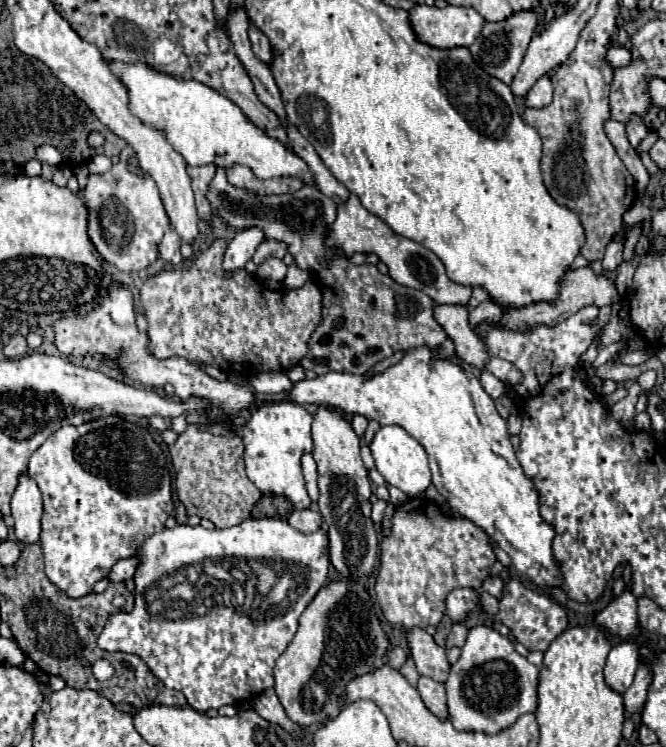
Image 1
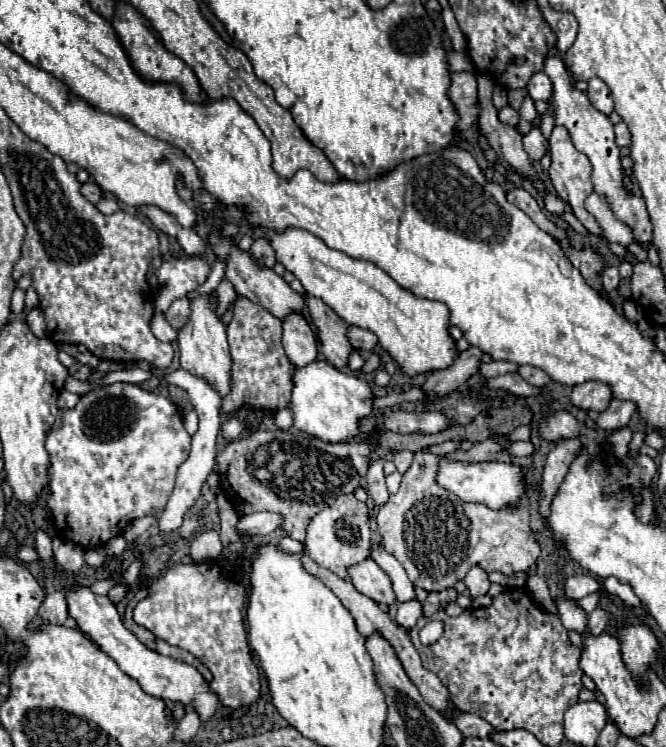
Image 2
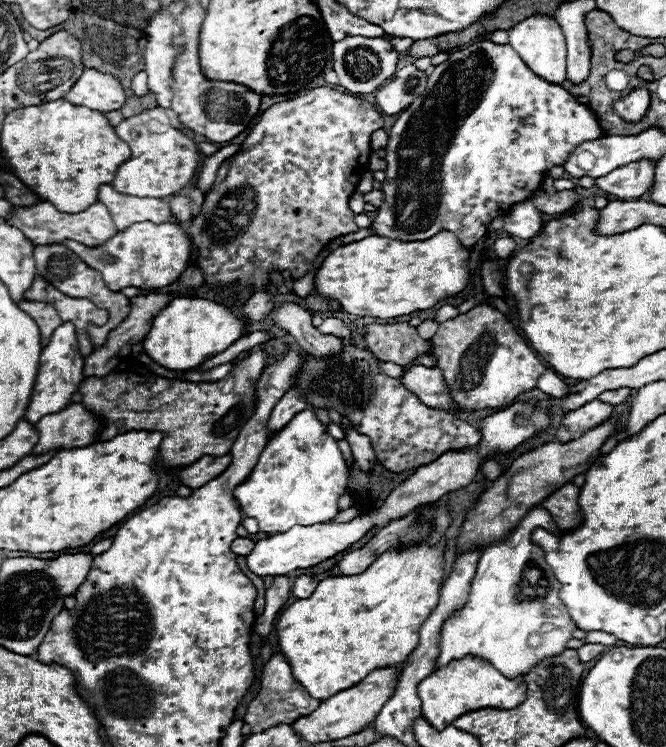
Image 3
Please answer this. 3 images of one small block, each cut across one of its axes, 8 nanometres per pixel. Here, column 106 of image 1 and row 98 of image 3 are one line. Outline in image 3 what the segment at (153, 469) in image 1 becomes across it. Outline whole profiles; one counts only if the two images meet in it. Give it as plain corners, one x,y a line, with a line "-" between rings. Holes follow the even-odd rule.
488,40
466,44
466,46
462,46
462,50
456,50
446,62
442,62
440,66
434,68
434,72
428,78
428,86
426,86
424,94
418,96
400,114
400,118
388,132
386,158
384,158
388,162
388,168
386,168
386,180
382,182
382,192
386,196
384,196
384,202
380,204
370,228
376,234
386,234
388,238
406,238
406,242
412,242
414,238
432,238
440,230
450,230
452,234
456,234
460,238
460,242
466,248
474,246
480,238
484,238
488,234
488,226
494,218
506,214
510,210
510,206
528,200
540,188
540,182
546,176
546,172
552,166
560,166
570,156
570,150
574,150
574,146
578,146
578,142
590,142
590,138
602,138
602,128
600,128
596,116
592,114
592,110
586,104
576,102
576,98
572,94
568,94
562,86
542,82
542,78
538,78
508,44
502,46
502,44
494,44

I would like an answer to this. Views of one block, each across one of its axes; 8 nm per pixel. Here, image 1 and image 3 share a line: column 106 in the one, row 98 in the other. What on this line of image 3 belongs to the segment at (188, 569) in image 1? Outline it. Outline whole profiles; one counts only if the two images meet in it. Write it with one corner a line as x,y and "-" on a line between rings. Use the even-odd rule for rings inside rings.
636,88
622,100
614,102
616,114
626,122
640,122
650,106
650,92
646,88

